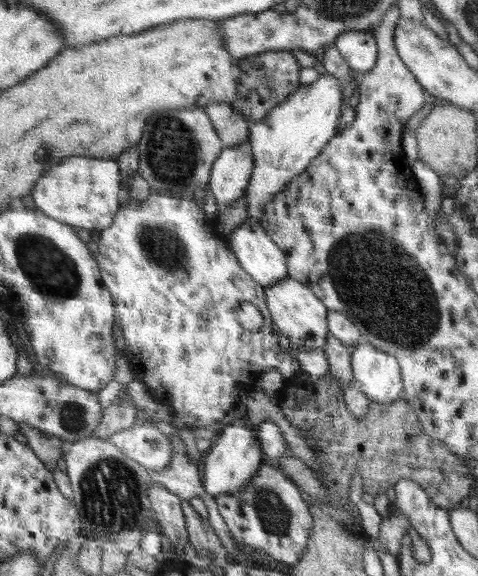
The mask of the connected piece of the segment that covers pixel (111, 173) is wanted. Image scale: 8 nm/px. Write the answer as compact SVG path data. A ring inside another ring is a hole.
M69 157L67 162L51 168L39 186L34 186L31 198L37 209L49 218L59 219L76 228L99 232L109 228L121 208L122 179L116 160L105 158Z

